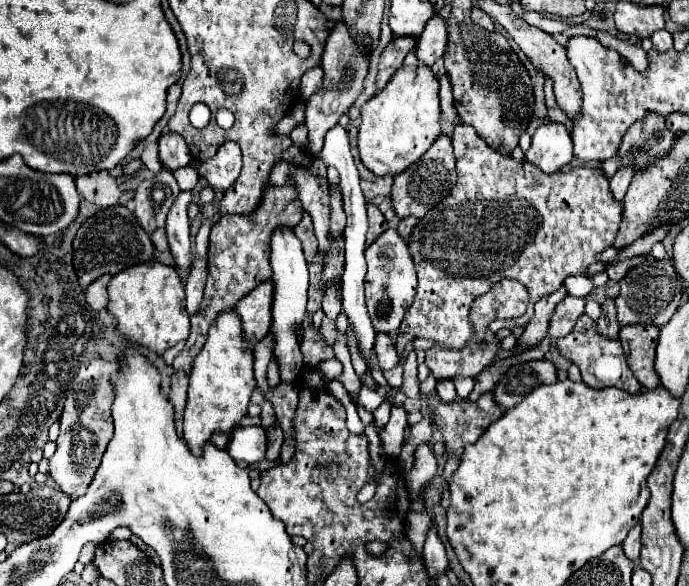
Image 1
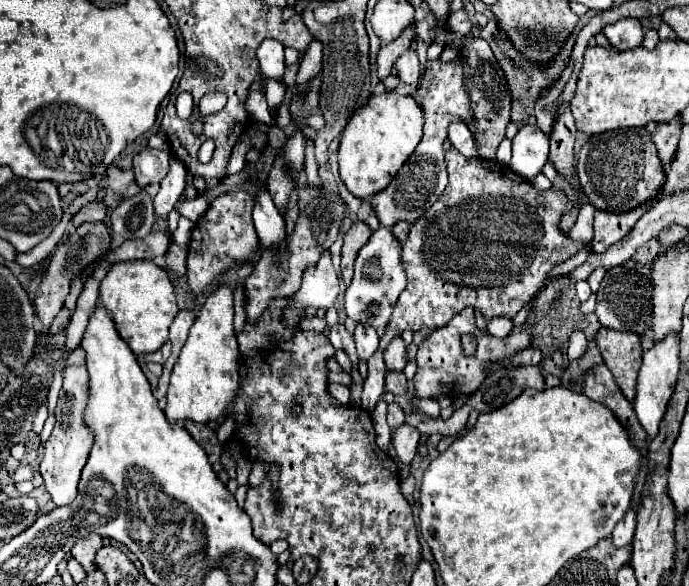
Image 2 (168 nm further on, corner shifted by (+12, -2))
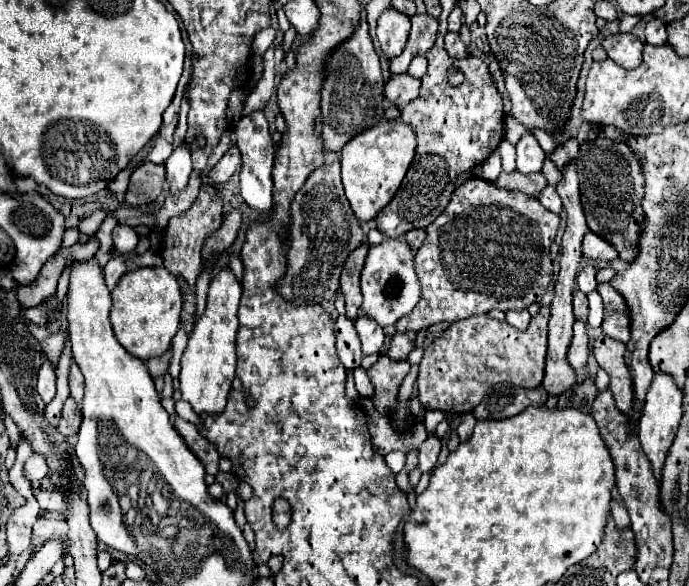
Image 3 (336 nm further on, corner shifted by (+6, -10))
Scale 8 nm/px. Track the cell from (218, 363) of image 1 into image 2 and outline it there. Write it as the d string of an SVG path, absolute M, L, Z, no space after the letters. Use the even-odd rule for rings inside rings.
M218 287L198 311L198 317L188 333L178 363L174 365L168 389L168 405L164 409L166 419L170 423L180 423L188 419L194 423L208 423L212 419L220 419L224 417L228 405L236 399L236 393L240 389L238 369L242 365L242 357L238 351L232 317L234 317L232 289Z

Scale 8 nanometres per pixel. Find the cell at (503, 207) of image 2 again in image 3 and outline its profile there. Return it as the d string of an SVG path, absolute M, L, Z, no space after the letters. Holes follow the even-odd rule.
M466 179L464 185L454 191L446 211L442 211L442 215L430 223L430 229L426 229L426 243L416 251L414 259L414 267L422 283L422 299L410 315L396 323L396 329L420 331L442 321L454 323L472 315L486 315L492 309L520 311L532 303L538 303L552 281L550 243L556 237L558 225L560 217L544 209L536 197L514 189L500 189L484 179Z

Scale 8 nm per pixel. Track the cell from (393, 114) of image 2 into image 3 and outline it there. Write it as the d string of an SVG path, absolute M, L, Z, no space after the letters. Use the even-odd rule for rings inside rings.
M384 119L382 123L378 123L378 127L362 131L362 135L356 135L350 143L342 147L340 163L344 193L358 221L368 223L390 203L408 171L408 165L414 157L414 147L416 139L412 129L400 119L398 121Z

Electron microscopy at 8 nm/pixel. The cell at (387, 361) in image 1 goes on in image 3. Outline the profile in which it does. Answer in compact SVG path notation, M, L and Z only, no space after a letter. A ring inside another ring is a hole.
M360 313L360 317L356 319L356 331L360 335L360 343L362 343L362 353L364 355L372 355L372 353L380 353L382 343L384 343L384 331L382 327L368 315Z

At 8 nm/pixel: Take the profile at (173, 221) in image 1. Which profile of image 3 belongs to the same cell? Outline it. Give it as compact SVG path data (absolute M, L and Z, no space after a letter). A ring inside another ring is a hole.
M180 143L174 147L172 155L164 163L166 167L166 179L170 183L170 191L178 193L186 187L188 177L192 173L192 157L190 157L190 147L186 143Z

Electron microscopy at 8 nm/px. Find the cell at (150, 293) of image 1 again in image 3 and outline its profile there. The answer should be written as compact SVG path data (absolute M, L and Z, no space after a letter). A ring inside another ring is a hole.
M138 267L128 271L112 291L110 321L118 343L138 359L150 359L170 349L172 337L180 327L182 293L176 277L164 267Z

